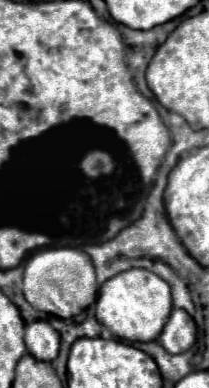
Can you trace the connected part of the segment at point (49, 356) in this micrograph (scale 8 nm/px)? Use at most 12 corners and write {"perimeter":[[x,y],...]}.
{"perimeter":[[48,321],[26,325],[26,347],[38,361],[54,361],[60,335]]}

